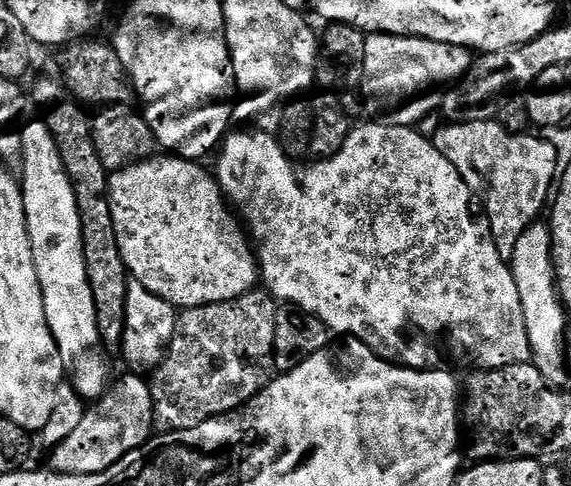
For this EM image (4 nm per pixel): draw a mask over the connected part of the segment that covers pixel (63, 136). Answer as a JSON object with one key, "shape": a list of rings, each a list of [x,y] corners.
{"shape":[[[75,100],[60,101],[52,105],[46,114],[48,130],[58,143],[58,155],[66,167],[66,175],[74,189],[74,199],[78,203],[80,226],[84,236],[84,258],[90,279],[90,291],[94,295],[94,311],[98,319],[98,331],[101,342],[109,350],[121,348],[124,340],[124,323],[126,321],[126,295],[130,284],[130,274],[118,251],[114,235],[114,221],[110,215],[108,202],[109,170],[102,167],[98,151],[92,139],[92,122],[85,106]]]}

